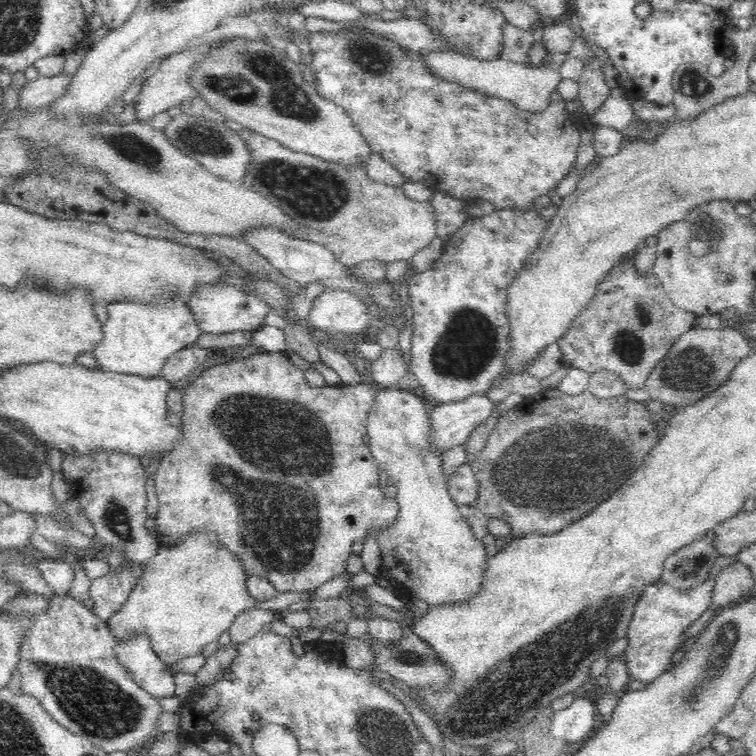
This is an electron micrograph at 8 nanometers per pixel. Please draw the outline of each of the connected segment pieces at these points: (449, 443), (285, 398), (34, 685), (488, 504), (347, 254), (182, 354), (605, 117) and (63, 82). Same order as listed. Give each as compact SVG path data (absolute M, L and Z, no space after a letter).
M473 395L466 401L431 404L432 447L446 452L465 444L478 426L490 419L496 403L486 395Z
M264 352L254 354L249 358L238 359L226 364L217 365L204 370L199 376L192 377L191 382L184 388L183 410L179 414L183 426L182 440L174 446L172 452L164 454L160 466L155 472L156 495L158 496L158 512L155 517L157 538L164 546L176 546L188 534L196 532L213 532L222 548L233 552L242 563L247 576L267 578L275 586L278 593L307 592L322 586L333 578L342 577L346 571L346 564L352 552L352 544L370 535L377 540L379 530L389 527L397 518L399 506L396 500L387 498L380 488L379 466L371 455L369 446L364 444L367 432L368 414L372 404L376 401L379 389L369 382L356 386L330 386L312 388L304 375L305 372L296 368L284 352Z
M70 595L50 597L46 612L30 616L33 628L20 644L20 660L17 668L21 672L21 690L37 698L50 716L78 736L89 738L91 743L105 753L130 752L136 746L146 744L156 735L156 722L160 720L162 705L144 687L140 687L128 669L118 662L116 639L107 623L88 609L85 603L76 601Z
M557 388L543 390L533 398L522 398L521 403L516 407L514 411L507 413L492 430L484 448L478 455L476 465L473 466L479 487L475 507L486 517L507 522L511 526L511 538L524 538L528 534L554 534L570 525L572 521L590 514L600 503L609 500L612 494L615 494L627 482L627 478L637 466L640 466L644 457L656 446L660 438L657 426L652 421L654 414L649 412L646 403L630 401L625 397L597 398L588 390L580 395L568 395Z
M250 129L240 137L251 151L251 162L240 183L296 220L296 228L284 228L288 236L325 246L348 268L372 259L410 260L437 237L436 213L430 201L416 202L406 196L402 186L376 183L366 175L366 163L348 168L322 162Z
M190 343L189 346L175 352L164 364L159 377L166 379L170 384L180 382L193 373L193 370L206 364L206 360L210 357L211 352L208 349Z
M619 86L611 89L610 96L604 101L604 104L598 108L596 116L589 118L591 122L599 126L607 126L618 132L622 132L624 128L636 118L629 99L622 92Z
M58 74L53 77L39 76L35 81L25 83L19 93L19 108L30 110L50 104L65 93L70 81L68 75Z

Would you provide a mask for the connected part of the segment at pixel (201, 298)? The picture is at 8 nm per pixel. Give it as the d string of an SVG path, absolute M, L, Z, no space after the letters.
M222 283L196 286L196 292L188 300L188 306L194 319L198 321L202 333L208 332L208 334L226 334L226 332L236 332L236 330L253 332L265 324L264 318L273 310L269 304L259 298L248 296L238 286Z

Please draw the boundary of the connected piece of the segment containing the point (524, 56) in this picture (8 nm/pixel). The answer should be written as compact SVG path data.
M504 24L502 27L502 50L499 58L520 64L530 65L530 48L534 44L534 36L514 25Z

